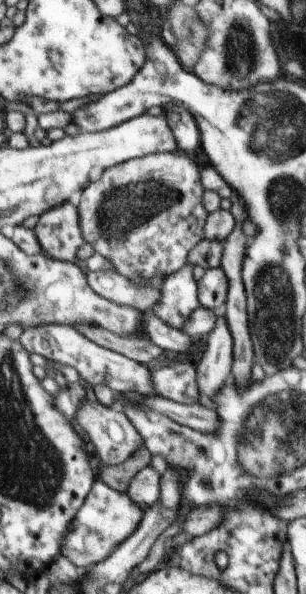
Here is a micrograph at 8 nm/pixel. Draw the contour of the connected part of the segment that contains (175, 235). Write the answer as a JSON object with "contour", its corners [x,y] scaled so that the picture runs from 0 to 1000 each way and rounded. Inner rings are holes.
{"contour":[[[601,256],[415,269],[314,293],[271,318],[252,347],[265,392],[415,470],[556,465],[608,444],[621,424],[663,404],[676,352],[657,345],[657,328],[670,327],[650,278]]]}

